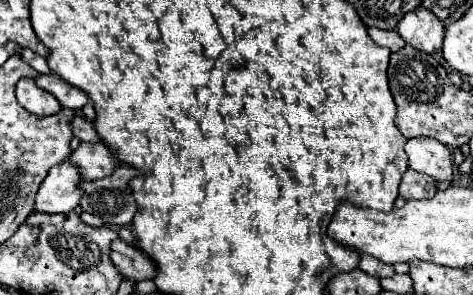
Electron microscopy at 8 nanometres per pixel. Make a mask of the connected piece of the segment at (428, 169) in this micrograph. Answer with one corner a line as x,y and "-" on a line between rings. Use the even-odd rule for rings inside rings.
412,138
406,142
410,168
432,176
436,182
454,180
454,160
448,146
434,142
434,138

